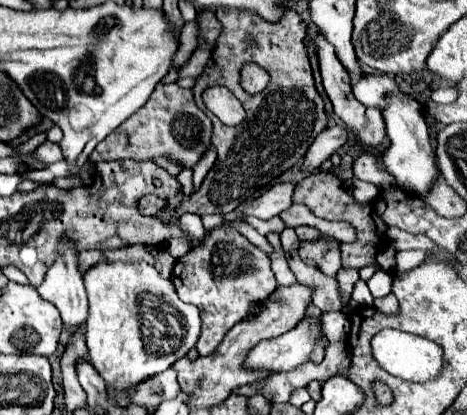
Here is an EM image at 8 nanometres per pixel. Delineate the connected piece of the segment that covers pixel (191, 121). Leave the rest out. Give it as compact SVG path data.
M159 83L145 107L131 115L123 125L119 125L107 139L103 139L95 147L95 151L91 153L91 161L99 163L115 159L153 159L157 155L169 155L183 167L193 167L199 157L211 147L211 133L213 123L195 105L191 89L183 89L177 83Z

